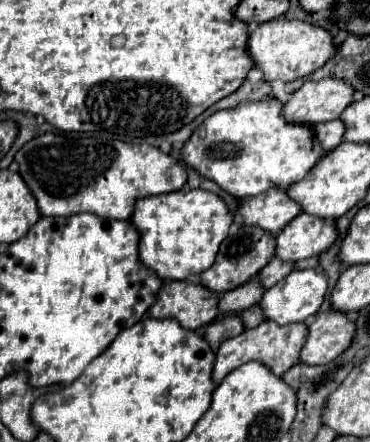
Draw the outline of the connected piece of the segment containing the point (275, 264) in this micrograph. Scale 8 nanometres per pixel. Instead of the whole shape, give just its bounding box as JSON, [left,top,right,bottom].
[256,257,294,289]

